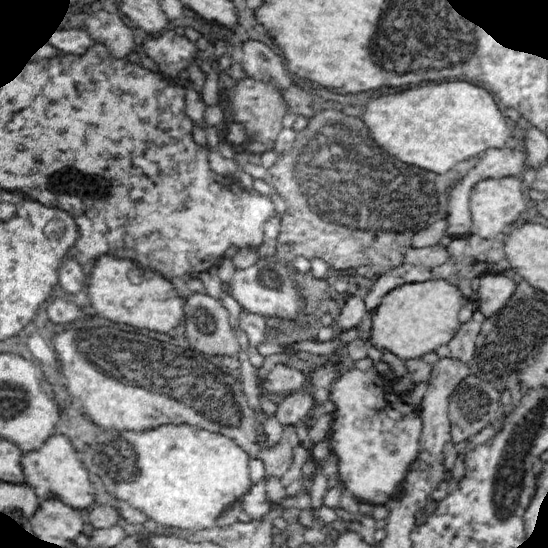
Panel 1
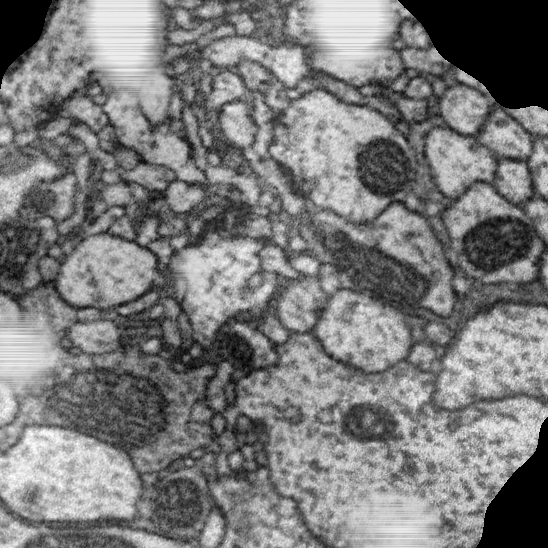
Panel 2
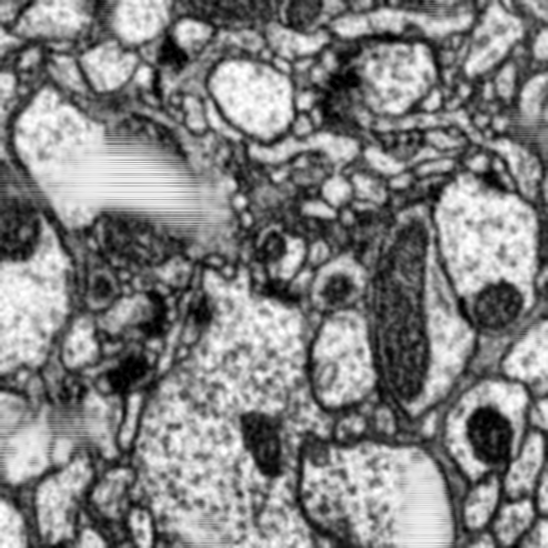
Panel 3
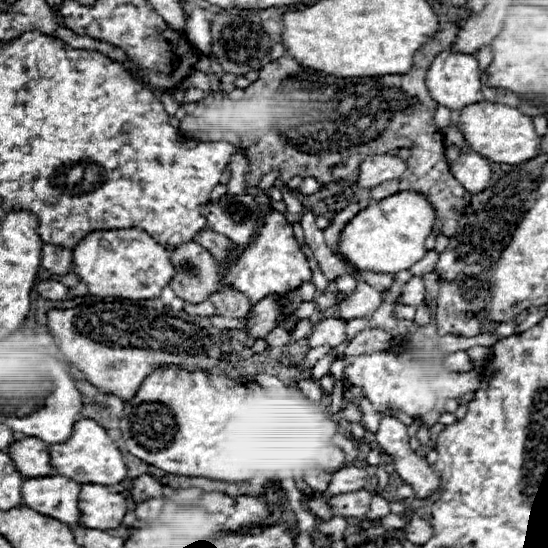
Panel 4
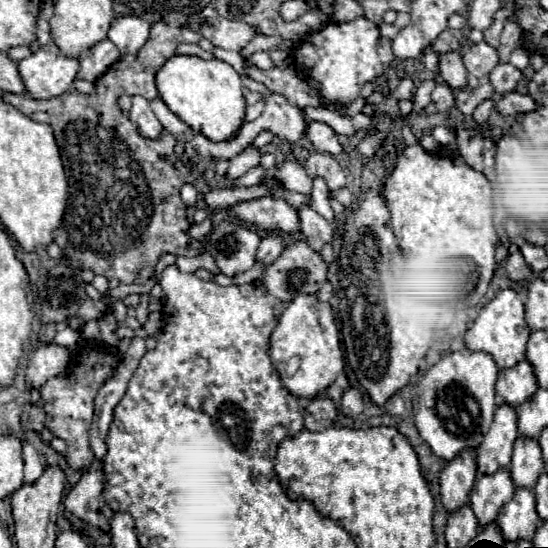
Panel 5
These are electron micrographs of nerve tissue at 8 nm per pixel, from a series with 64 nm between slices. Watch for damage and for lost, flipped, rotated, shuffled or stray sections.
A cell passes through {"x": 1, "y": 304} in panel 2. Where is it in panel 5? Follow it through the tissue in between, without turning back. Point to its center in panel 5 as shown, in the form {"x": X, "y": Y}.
{"x": 128, "y": 34}

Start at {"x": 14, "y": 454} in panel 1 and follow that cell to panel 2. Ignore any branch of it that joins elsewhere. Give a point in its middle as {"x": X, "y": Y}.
{"x": 513, "y": 181}

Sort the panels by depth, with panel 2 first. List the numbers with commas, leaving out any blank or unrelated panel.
2, 4, 5, 3, 1

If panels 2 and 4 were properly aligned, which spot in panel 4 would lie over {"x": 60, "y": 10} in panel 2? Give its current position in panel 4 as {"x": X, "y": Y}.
{"x": 508, "y": 470}

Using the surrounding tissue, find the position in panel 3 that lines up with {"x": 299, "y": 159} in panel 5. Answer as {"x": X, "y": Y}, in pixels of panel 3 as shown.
{"x": 347, "y": 175}

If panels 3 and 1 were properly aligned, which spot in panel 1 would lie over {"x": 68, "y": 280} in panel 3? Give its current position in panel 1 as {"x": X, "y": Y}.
{"x": 317, "y": 75}

